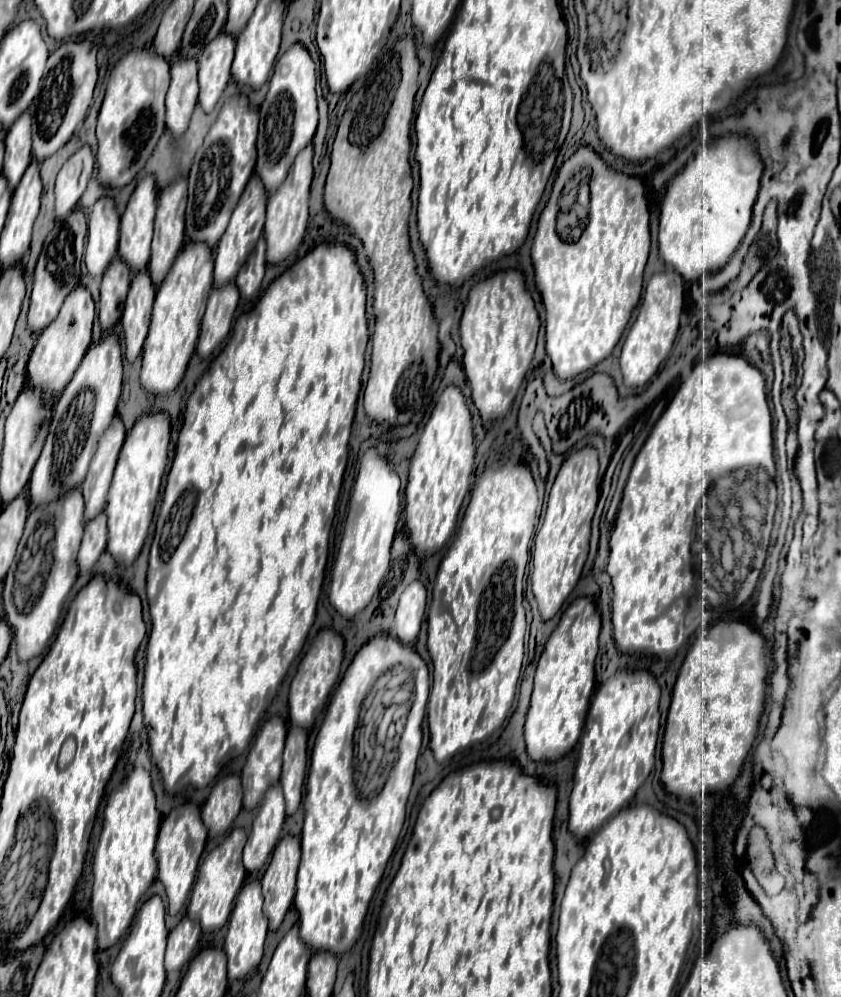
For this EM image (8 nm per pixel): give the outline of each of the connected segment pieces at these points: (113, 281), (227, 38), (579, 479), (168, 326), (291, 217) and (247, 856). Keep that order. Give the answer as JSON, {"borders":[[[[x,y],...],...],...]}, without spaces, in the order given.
{"borders":[[[[117,257],[103,275],[101,299],[99,299],[99,323],[101,329],[111,329],[121,319],[121,309],[131,285],[131,269]]],[[[225,31],[213,39],[199,57],[199,105],[205,113],[211,113],[221,99],[235,57],[235,39]]],[[[585,447],[565,459],[559,475],[553,483],[545,519],[537,531],[533,561],[531,561],[531,585],[537,599],[541,619],[551,621],[569,593],[575,589],[583,565],[589,555],[591,519],[599,499],[599,459],[593,447]]],[[[207,243],[185,245],[155,295],[151,327],[143,347],[141,367],[141,385],[147,393],[169,395],[183,381],[189,359],[197,345],[201,317],[205,313],[211,287],[213,287],[213,249]]],[[[309,145],[297,155],[293,169],[287,175],[285,183],[267,201],[265,239],[267,239],[267,261],[269,263],[285,261],[303,243],[303,235],[307,231],[307,219],[309,219],[309,187],[311,187],[311,179],[313,179],[311,161],[313,161],[313,147]]],[[[273,785],[257,809],[257,817],[243,851],[243,863],[247,871],[259,871],[271,859],[271,853],[281,837],[285,817],[281,785]]]]}

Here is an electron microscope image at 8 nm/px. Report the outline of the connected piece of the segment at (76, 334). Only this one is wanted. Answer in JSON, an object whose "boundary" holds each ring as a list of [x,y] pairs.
{"boundary":[[[77,285],[77,289],[73,289],[73,293],[69,293],[69,297],[65,299],[59,311],[59,317],[39,335],[37,345],[27,363],[27,381],[29,385],[37,385],[37,389],[45,393],[47,405],[53,405],[57,397],[61,397],[61,393],[65,391],[65,385],[69,385],[69,381],[73,379],[73,373],[77,371],[77,365],[87,353],[91,345],[93,319],[95,319],[95,301],[83,285]]]}

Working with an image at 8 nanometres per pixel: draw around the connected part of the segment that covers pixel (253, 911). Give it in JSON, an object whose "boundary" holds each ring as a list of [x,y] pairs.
{"boundary":[[[249,881],[243,885],[241,893],[237,895],[235,909],[229,919],[227,939],[225,939],[225,953],[229,961],[229,979],[237,981],[243,979],[247,973],[255,971],[263,959],[265,951],[265,939],[267,939],[267,919],[263,915],[263,895],[259,881]]]}

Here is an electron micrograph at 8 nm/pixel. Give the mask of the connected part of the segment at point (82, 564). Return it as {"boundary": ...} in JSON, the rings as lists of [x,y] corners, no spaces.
{"boundary":[[[101,513],[97,519],[85,525],[85,535],[79,551],[79,571],[91,573],[91,569],[105,553],[105,549],[107,549],[107,517],[105,513]]]}

